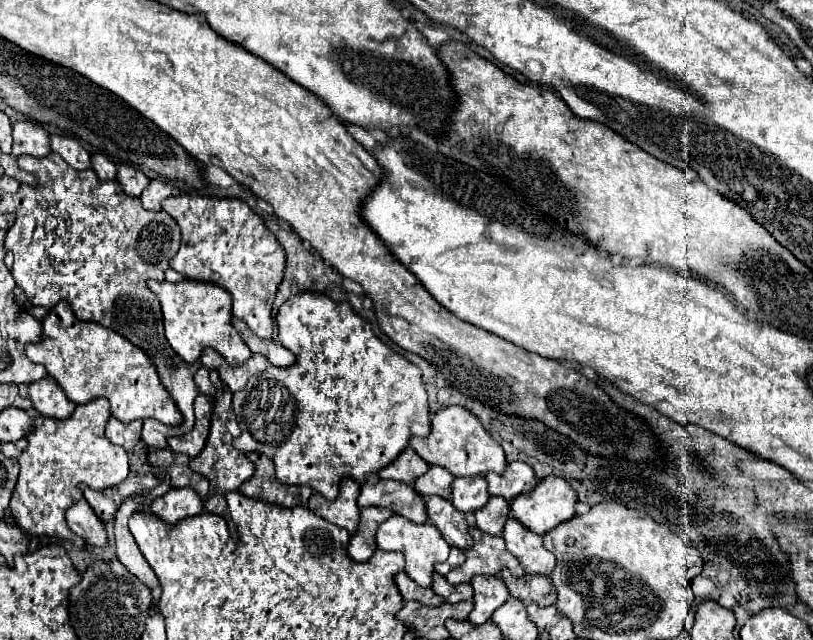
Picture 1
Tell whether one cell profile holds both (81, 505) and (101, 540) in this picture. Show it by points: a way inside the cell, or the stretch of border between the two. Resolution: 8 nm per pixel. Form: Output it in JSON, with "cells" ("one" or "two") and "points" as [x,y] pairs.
{"cells":"one","points":[[85,526]]}

